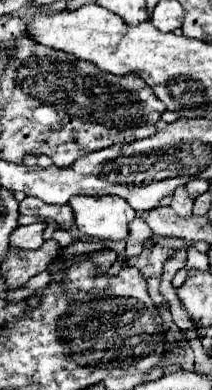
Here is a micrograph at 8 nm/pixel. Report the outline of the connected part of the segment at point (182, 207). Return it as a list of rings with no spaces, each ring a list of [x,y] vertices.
[[[178,186],[176,192],[174,192],[174,200],[172,200],[170,208],[172,208],[178,216],[182,216],[182,218],[190,218],[190,216],[192,216],[192,202],[194,202],[194,200],[186,194],[184,186]]]

